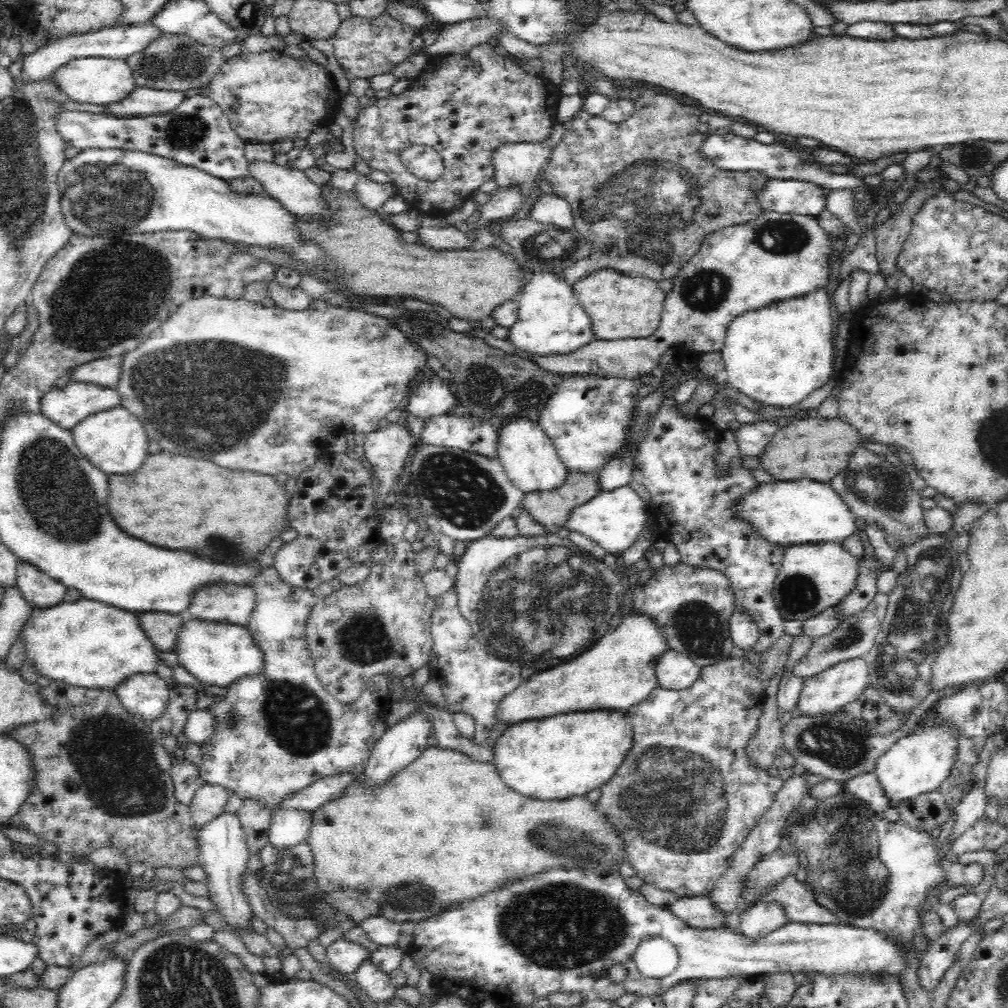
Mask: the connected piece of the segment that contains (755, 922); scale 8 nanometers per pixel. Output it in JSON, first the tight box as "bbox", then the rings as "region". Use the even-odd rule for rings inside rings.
{"bbox":[739,899,790,938],"region":[[[764,899],[742,914],[739,927],[744,935],[758,938],[790,923],[786,905],[782,901]]]}

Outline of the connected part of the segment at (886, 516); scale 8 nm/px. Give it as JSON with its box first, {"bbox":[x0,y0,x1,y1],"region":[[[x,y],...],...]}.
{"bbox":[829,446,931,552],"region":[[[865,446],[856,448],[852,452],[848,470],[832,478],[829,484],[844,499],[856,518],[884,532],[884,542],[894,552],[906,550],[931,536],[924,521],[925,510],[922,508],[921,494],[912,488],[909,474],[902,470],[902,466],[895,466],[888,461],[883,450]]]}

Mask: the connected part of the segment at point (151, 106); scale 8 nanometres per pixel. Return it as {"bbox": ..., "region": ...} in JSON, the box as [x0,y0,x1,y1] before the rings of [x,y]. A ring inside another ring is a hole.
{"bbox":[104,86,186,117],"region":[[[137,86],[122,102],[108,104],[104,113],[112,113],[116,117],[166,114],[168,111],[176,110],[186,97],[186,91]]]}

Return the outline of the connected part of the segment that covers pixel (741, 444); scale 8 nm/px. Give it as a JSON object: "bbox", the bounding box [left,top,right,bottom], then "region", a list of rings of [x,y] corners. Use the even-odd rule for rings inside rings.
{"bbox":[733,420,780,457],"region":[[[758,420],[752,423],[742,423],[733,433],[740,453],[758,457],[764,452],[772,436],[780,429],[778,424]]]}

